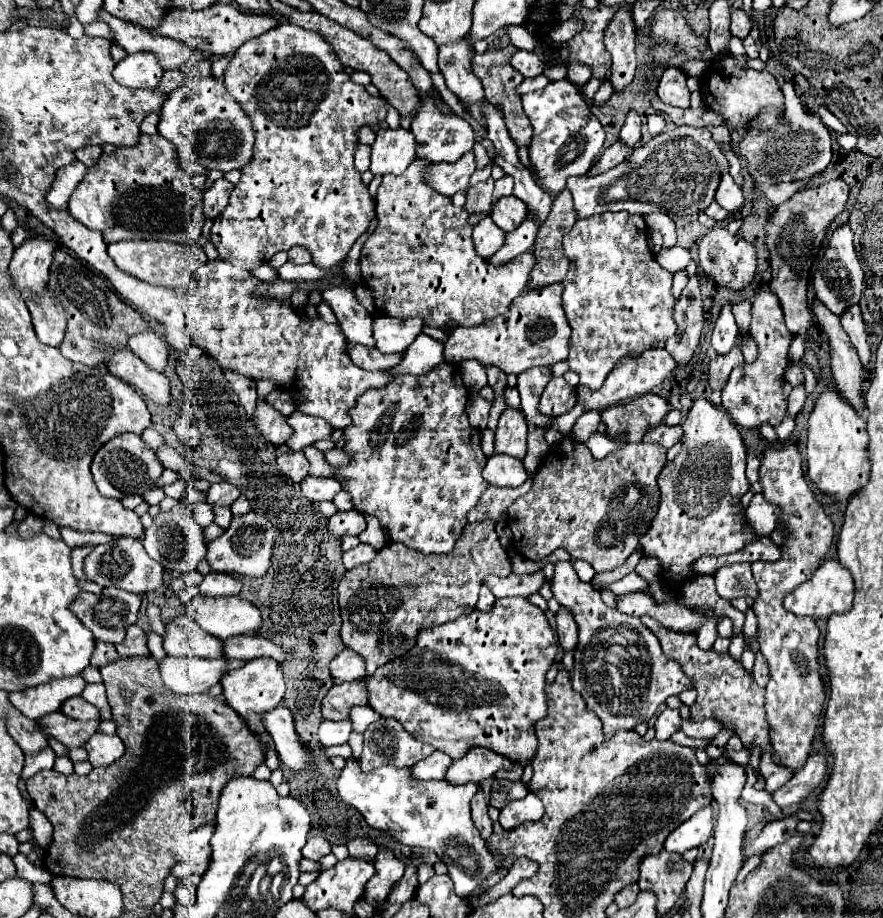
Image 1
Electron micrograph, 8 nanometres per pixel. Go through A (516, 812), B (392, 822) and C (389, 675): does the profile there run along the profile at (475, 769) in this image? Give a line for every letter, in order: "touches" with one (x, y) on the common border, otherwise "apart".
A: apart
B: touches (460, 783)
C: touches (483, 748)

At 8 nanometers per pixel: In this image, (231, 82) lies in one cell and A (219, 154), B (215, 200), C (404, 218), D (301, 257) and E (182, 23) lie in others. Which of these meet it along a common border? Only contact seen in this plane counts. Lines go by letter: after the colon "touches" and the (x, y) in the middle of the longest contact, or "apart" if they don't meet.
A: touches (246, 114)
B: touches (228, 202)
C: touches (375, 207)
D: touches (302, 248)
E: touches (254, 37)

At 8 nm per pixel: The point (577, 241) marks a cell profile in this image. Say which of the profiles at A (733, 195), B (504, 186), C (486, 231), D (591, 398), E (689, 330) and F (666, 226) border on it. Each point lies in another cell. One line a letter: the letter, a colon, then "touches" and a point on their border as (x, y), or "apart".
A: apart
B: apart
C: apart
D: touches (614, 367)
E: touches (674, 320)
F: touches (645, 223)

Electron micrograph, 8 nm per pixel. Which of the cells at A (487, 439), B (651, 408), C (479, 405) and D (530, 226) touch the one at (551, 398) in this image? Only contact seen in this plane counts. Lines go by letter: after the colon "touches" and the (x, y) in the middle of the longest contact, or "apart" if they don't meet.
A: apart
B: apart
C: apart
D: apart

